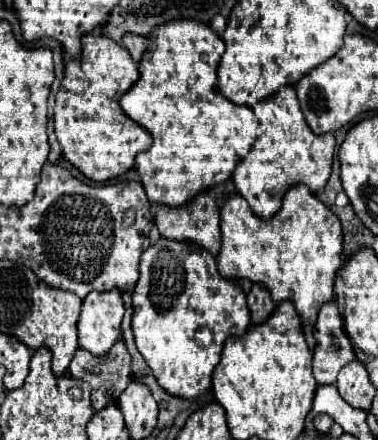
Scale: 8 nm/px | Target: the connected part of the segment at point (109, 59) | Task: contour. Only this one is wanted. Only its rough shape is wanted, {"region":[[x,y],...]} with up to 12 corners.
{"region":[[89,33],[55,101],[63,155],[91,181],[153,143],[119,105],[139,65]]}

